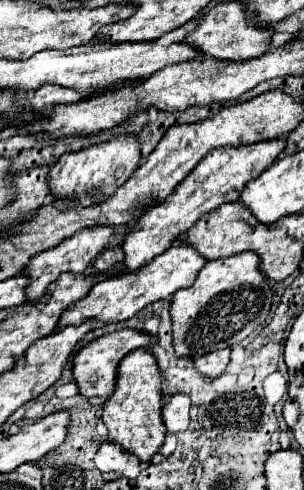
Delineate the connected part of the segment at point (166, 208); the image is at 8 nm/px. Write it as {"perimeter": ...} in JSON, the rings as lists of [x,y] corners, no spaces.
{"perimeter":[[[275,139],[275,141],[263,141],[247,147],[219,147],[209,151],[203,157],[203,161],[199,161],[199,165],[181,181],[181,185],[165,201],[147,209],[135,221],[135,225],[125,235],[125,241],[123,241],[125,261],[121,263],[123,267],[121,273],[137,271],[147,261],[167,251],[181,233],[189,231],[201,219],[201,215],[215,211],[223,203],[237,201],[245,185],[251,179],[259,177],[277,159],[277,155],[283,151],[283,145],[285,145],[283,139]]]}

